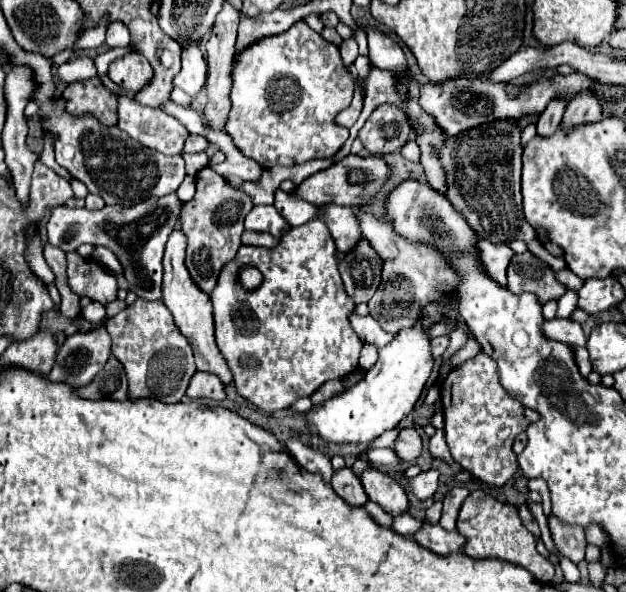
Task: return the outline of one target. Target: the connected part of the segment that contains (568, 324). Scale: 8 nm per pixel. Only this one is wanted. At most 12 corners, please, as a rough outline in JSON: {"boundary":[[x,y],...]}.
{"boundary":[[555,317],[543,333],[553,341],[583,347],[587,337],[581,323]]}

